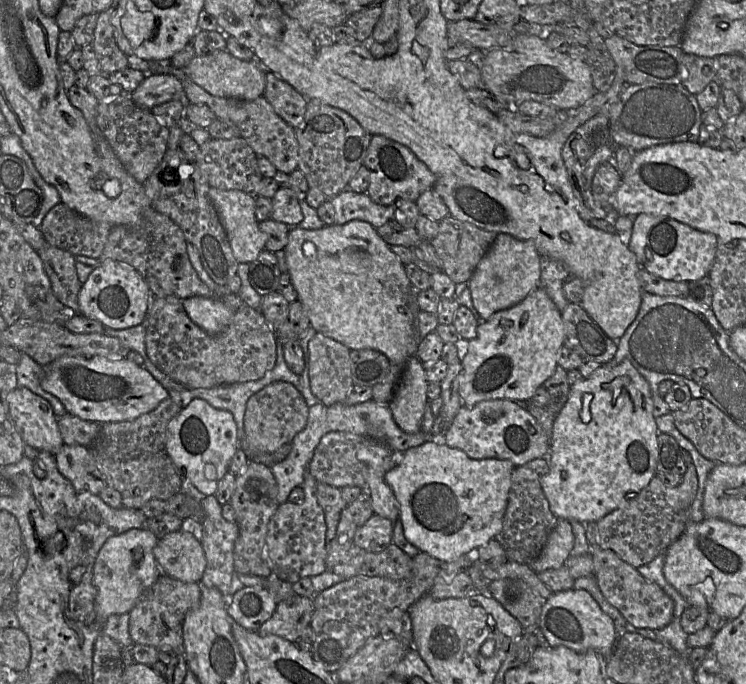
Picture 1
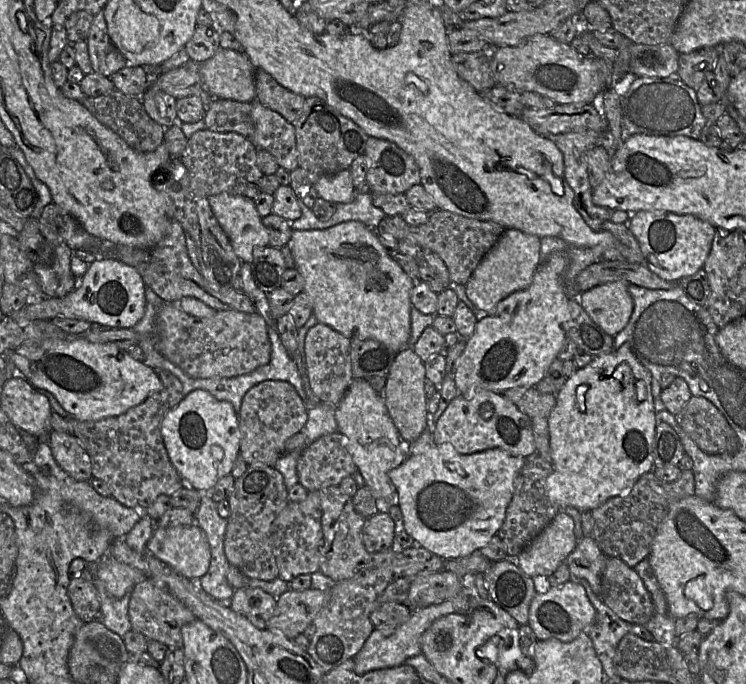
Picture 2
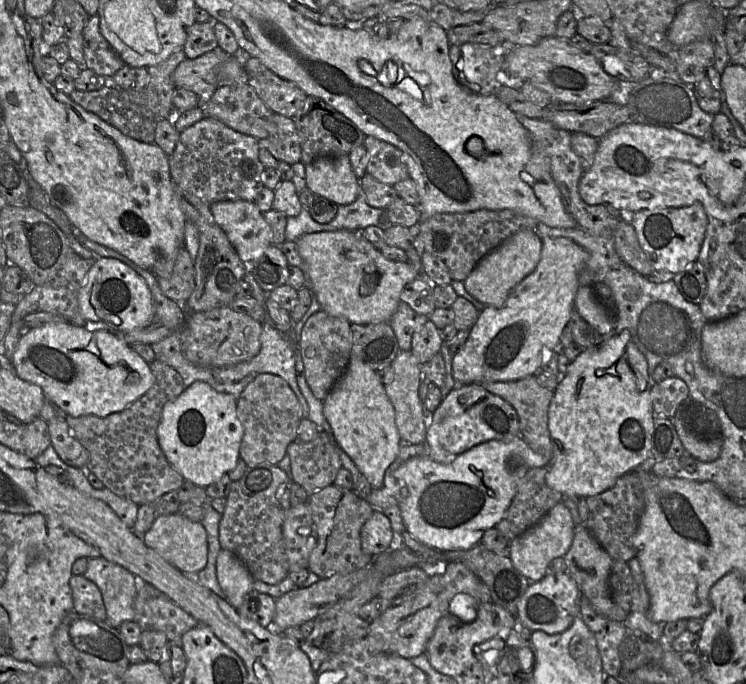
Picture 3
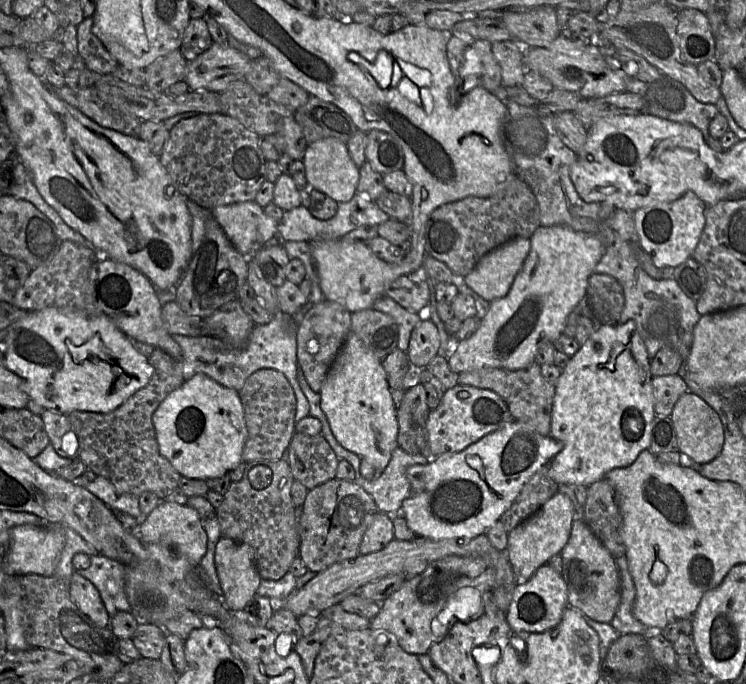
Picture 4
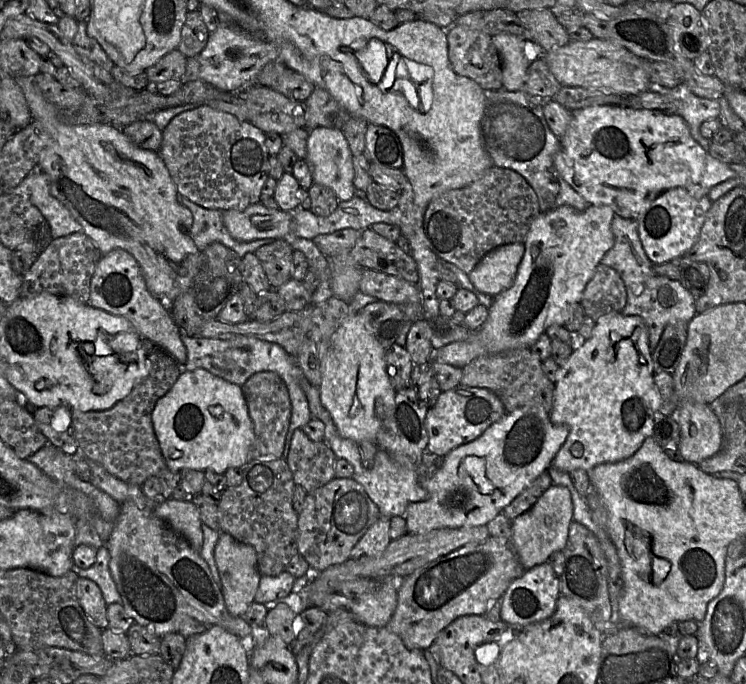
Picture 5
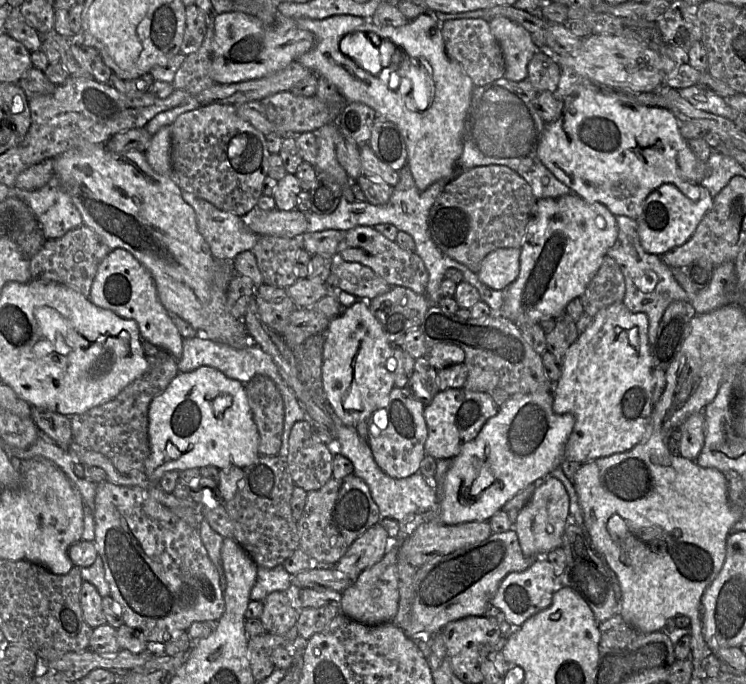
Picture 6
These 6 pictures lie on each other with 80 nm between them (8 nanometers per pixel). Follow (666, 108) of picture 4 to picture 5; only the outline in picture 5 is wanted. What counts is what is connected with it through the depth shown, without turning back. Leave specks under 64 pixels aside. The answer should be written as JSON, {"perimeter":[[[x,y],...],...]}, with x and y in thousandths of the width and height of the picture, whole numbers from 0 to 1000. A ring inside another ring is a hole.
{"perimeter":[[[918,121],[903,129],[882,127],[882,135],[898,143],[898,159],[889,164],[916,171],[928,200],[950,222],[952,208],[941,199],[938,186],[945,177],[965,171],[964,148],[936,142]]]}

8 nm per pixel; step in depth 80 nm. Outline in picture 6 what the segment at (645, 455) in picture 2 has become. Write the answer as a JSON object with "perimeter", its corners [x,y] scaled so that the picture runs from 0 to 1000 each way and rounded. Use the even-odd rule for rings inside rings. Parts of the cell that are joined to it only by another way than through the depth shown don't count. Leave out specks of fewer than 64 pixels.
{"perimeter":[[[835,442],[820,444],[796,463],[787,481],[776,488],[752,529],[753,544],[741,567],[741,601],[764,604],[771,611],[759,646],[756,673],[777,678],[847,656],[873,633],[875,604],[875,534],[870,501],[870,468],[861,456],[846,456]]]}

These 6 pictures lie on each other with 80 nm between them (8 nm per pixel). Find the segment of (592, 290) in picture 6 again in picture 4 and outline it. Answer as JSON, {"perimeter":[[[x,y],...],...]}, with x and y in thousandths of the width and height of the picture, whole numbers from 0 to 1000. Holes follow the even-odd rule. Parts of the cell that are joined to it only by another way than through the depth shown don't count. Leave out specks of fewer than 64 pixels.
{"perimeter":[[[794,399],[784,440],[795,458],[799,472],[827,474],[836,449],[834,418],[818,402]]]}

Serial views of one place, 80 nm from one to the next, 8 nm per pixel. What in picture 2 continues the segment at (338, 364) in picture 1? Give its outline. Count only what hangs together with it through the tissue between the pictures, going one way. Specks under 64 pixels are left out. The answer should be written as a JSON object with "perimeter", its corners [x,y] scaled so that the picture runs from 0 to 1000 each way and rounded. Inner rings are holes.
{"perimeter":[[[425,472],[409,493],[409,529],[418,573],[433,591],[452,592],[468,567],[473,553],[469,519],[471,494],[442,477]]]}

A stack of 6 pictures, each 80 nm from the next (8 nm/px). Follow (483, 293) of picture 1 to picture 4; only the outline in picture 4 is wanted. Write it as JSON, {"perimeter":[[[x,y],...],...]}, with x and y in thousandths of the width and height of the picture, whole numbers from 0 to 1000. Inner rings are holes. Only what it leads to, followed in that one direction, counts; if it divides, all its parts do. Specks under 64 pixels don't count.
{"perimeter":[[[692,346],[649,373],[623,404],[625,415],[658,442],[678,433],[710,368],[710,348]]]}

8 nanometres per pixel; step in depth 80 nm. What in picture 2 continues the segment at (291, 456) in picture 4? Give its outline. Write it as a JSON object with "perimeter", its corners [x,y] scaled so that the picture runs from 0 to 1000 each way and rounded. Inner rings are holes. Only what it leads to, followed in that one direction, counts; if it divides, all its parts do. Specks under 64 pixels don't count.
{"perimeter":[[[454,632],[430,637],[405,656],[398,674],[401,708],[413,719],[428,718],[441,711],[454,711],[457,703],[480,689],[465,658],[465,642]]]}

